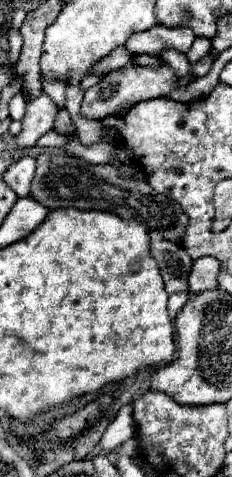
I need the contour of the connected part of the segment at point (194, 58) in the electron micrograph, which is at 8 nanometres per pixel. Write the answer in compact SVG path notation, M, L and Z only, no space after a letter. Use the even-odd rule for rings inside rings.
M196 38L186 56L188 56L190 62L198 62L200 58L204 58L210 52L210 48L212 48L212 44L210 44L208 38Z

